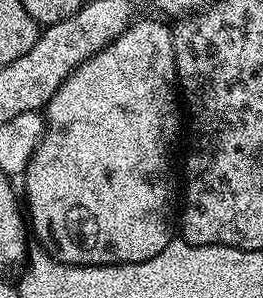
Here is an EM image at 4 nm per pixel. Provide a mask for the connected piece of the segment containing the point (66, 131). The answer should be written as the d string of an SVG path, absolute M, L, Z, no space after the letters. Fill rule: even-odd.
M134 21L130 24L119 37L111 44L107 44L95 56L91 56L87 61L71 72L71 76L67 76L67 80L55 92L55 96L51 96L48 106L44 107L43 117L45 119L45 134L41 137L41 142L37 146L37 151L33 154L33 159L29 162L29 167L25 169L23 181L25 181L25 194L23 190L23 198L27 203L27 218L31 223L32 235L38 238L40 245L46 254L52 254L61 262L66 262L68 266L111 266L118 262L142 262L143 260L151 260L155 256L159 256L159 252L163 252L163 248L167 248L167 244L171 241L169 234L169 149L173 146L173 141L177 138L177 106L173 103L173 90L175 94L175 83L177 81L177 69L175 68L175 52L173 51L173 31L167 25L161 22L140 22Z

